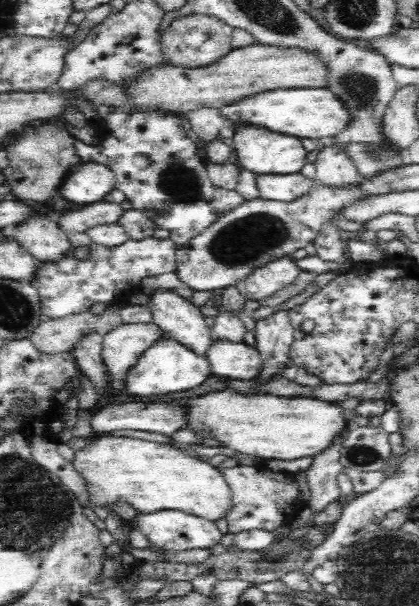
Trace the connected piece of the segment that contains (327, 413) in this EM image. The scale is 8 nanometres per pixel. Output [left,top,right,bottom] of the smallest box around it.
[189,389,350,461]

